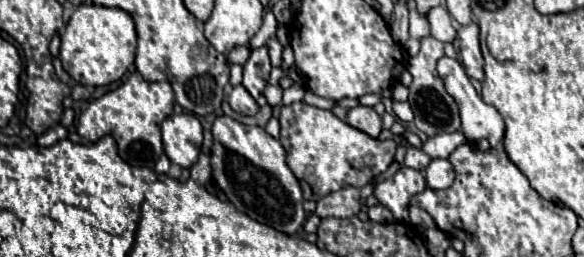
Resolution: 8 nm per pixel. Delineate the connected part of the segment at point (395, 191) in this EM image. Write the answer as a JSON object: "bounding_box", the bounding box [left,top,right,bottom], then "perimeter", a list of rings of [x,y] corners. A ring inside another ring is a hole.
{"bounding_box":[375,169,425,223],"perimeter":[[[401,169],[393,177],[387,177],[375,185],[375,197],[385,205],[399,223],[409,223],[409,201],[413,195],[425,189],[425,177],[415,169]]]}

